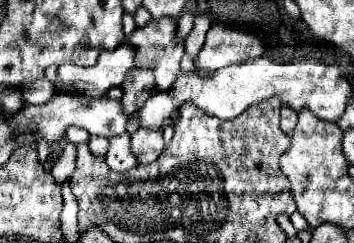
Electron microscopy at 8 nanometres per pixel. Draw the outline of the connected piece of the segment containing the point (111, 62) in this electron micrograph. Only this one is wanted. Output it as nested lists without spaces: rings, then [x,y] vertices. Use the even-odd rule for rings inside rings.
[[[118,46],[112,52],[102,52],[98,62],[90,68],[76,64],[64,64],[58,68],[58,78],[54,90],[78,90],[78,94],[88,94],[88,98],[102,98],[110,88],[120,86],[130,68],[134,68],[134,48]]]

